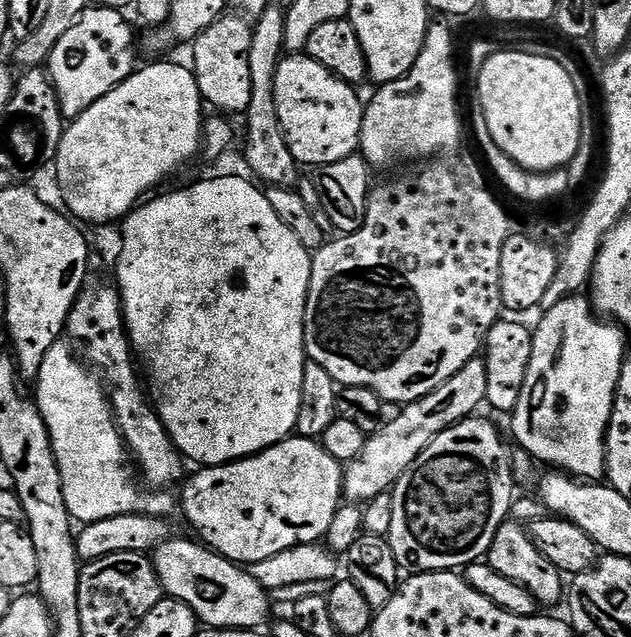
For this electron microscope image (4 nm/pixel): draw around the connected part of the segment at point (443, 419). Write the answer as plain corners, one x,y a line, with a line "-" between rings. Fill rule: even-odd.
483,358
471,359
457,375
450,377
438,389
426,393
417,403
401,406
395,421
385,423
374,435
368,436
368,443
362,449
360,458
344,467
343,498
356,505
367,504
368,500
386,495
396,486
396,482
414,465
414,461
446,429
455,423
475,416
476,411
486,403
486,365

